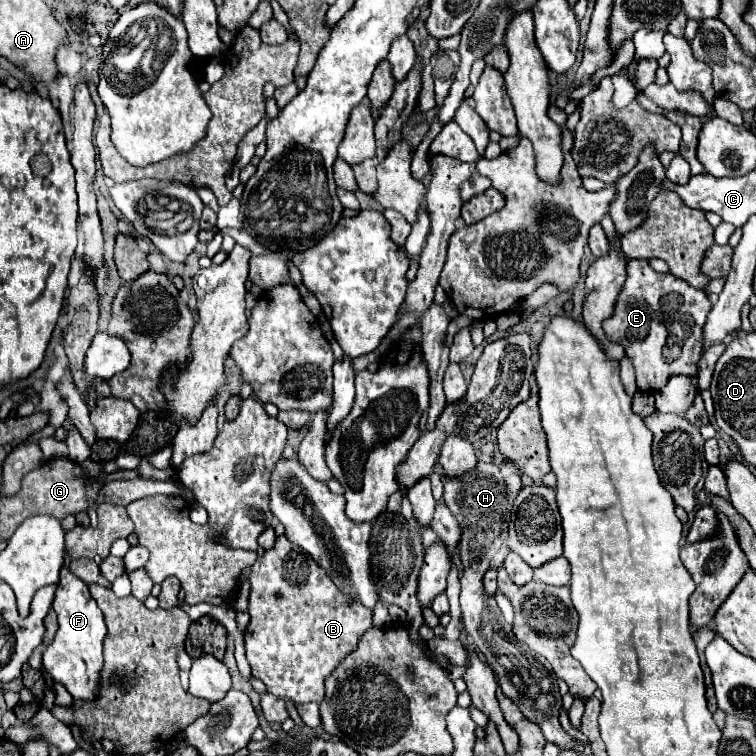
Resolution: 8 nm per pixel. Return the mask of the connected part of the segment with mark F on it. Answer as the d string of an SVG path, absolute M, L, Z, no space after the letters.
M66 566L60 572L62 580L56 586L52 610L58 614L58 632L44 650L42 664L54 678L66 686L76 700L92 700L98 694L98 672L102 668L102 640L106 636L104 614L88 592L88 584L78 580Z

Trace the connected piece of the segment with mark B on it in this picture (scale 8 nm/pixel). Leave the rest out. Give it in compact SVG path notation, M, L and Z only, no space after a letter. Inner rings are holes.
M278 536L276 546L254 562L248 612L252 620L244 640L252 676L260 678L270 694L288 696L294 704L320 702L326 676L372 626L372 610L344 596L328 572L286 536Z

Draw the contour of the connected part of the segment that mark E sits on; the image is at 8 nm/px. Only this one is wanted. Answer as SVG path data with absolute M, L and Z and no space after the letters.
M630 260L628 278L618 294L614 312L604 320L604 334L610 342L624 346L636 368L638 388L656 392L672 374L696 374L696 364L702 356L702 326L710 308L712 304L702 290L652 270L648 260Z

